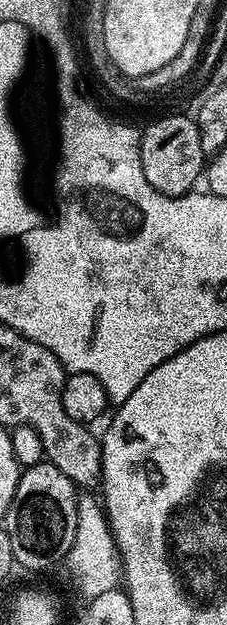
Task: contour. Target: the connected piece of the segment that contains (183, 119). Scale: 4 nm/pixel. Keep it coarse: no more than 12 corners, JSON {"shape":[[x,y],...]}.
{"shape":[[158,116],[143,132],[141,169],[177,200],[204,174],[198,123]]}

